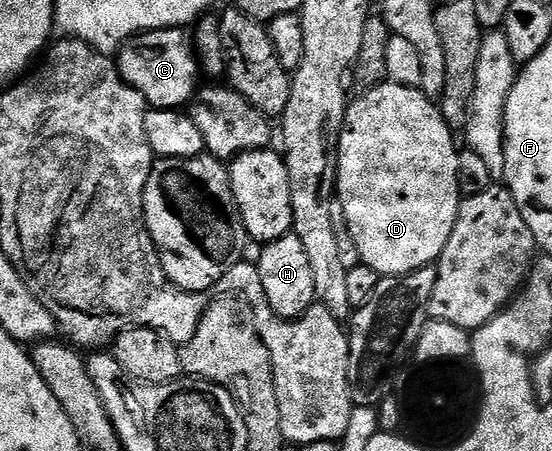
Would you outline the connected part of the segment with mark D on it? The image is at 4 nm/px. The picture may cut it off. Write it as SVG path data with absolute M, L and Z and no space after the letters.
M381 83L371 86L356 102L347 106L344 114L344 127L340 130L340 140L336 143L336 192L338 209L342 212L342 220L348 225L350 235L354 239L354 247L358 247L358 255L363 264L369 265L381 277L406 277L419 269L435 266L439 261L446 243L450 239L450 231L458 217L458 207L462 200L458 187L458 144L454 138L454 130L448 126L446 119L440 114L440 106L433 98L426 96L421 89L411 85L393 85Z

